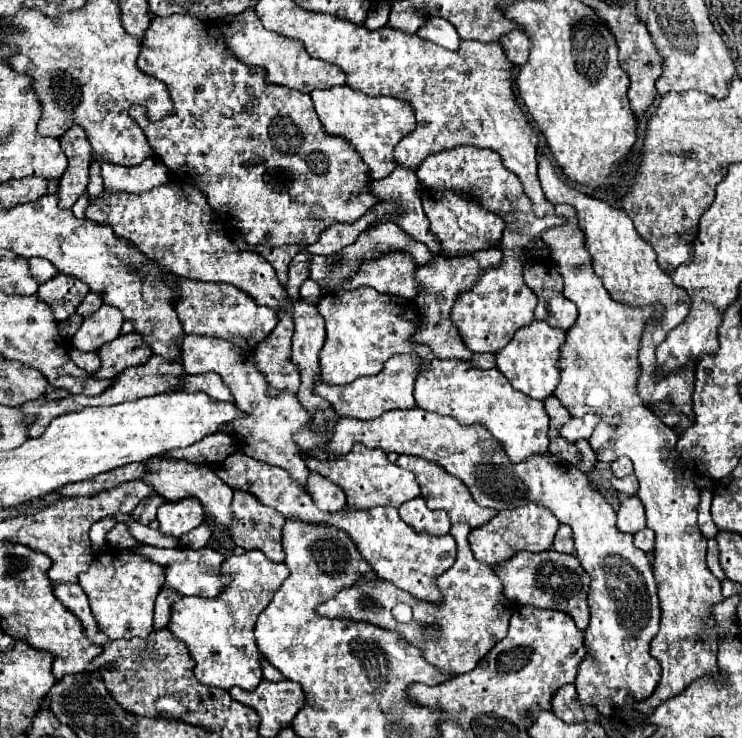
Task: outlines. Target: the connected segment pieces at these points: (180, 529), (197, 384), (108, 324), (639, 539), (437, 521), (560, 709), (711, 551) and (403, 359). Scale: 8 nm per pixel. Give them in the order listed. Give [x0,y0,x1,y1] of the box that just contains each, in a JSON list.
[[158,498,206,538],[184,372,234,402],[72,304,124,352],[634,528,654,554],[398,496,452,536],[552,684,600,722],[706,539,726,580],[314,356,420,420]]

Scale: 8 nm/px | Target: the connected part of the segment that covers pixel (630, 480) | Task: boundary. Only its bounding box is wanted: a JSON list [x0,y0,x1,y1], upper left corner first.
[610,474,638,496]

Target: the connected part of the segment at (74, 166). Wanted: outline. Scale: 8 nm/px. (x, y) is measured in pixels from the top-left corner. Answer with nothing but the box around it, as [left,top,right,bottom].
[56,126,92,208]

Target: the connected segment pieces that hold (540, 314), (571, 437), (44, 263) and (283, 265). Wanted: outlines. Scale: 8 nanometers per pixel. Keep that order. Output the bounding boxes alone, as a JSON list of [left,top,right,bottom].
[[524,262,576,330],[560,414,600,442],[28,258,58,282],[252,246,304,286]]

